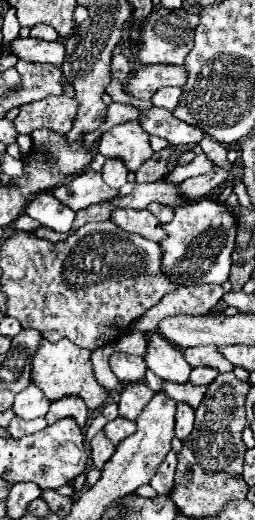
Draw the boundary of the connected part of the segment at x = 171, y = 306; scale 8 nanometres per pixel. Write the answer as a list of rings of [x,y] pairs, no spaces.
[[[189,285],[189,287],[177,287],[175,291],[167,293],[159,305],[151,307],[139,321],[135,321],[135,329],[139,331],[153,331],[159,319],[167,315],[187,313],[187,315],[203,315],[209,313],[219,299],[223,297],[223,289],[219,285]]]

